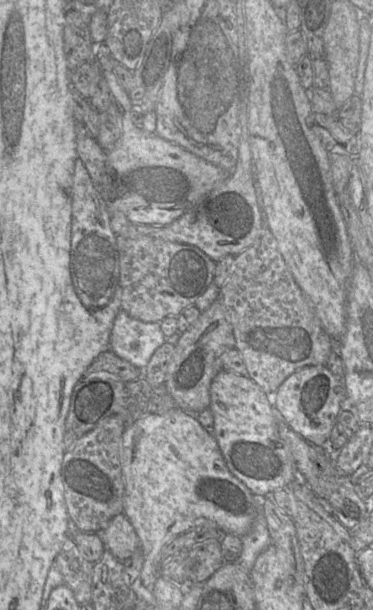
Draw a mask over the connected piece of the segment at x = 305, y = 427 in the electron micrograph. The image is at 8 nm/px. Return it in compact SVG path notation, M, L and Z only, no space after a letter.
M305 366L289 377L279 386L274 395L269 395L278 415L290 428L314 447L321 447L330 439L333 425L341 404L347 397L345 378L333 374L327 366Z

